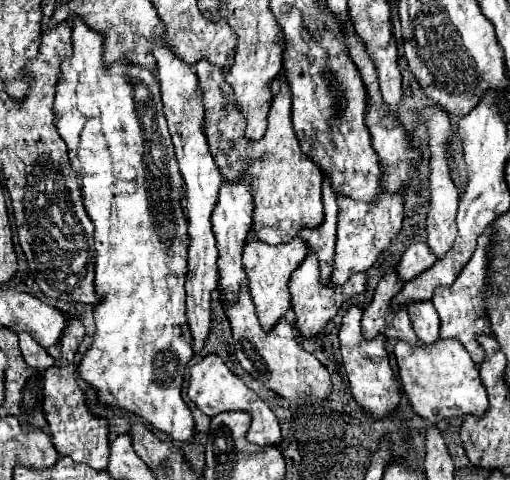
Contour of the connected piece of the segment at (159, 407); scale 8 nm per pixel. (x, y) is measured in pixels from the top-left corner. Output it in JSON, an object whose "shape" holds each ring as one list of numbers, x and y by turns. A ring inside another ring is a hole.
{"shape":[[74,19,74,31,72,31,72,45,74,45,74,53,72,57,62,61,62,79,58,83,56,89,56,101,54,101,54,111,56,111,56,127,62,135,62,139,68,145,70,151,70,165,72,169,80,175,82,179,82,193,84,193,84,207,92,219,92,223,96,225,96,233,94,233,94,241,96,241,96,293,102,297,102,301,94,307,94,321,96,321,96,335,94,335,94,343,92,347,86,351,78,371,80,377,96,391,96,401,100,405,112,405,112,407,120,407,128,413,134,413,142,419,146,419,152,427,164,431,166,435,170,435,174,441,182,441,182,443,192,443,194,439,194,419,192,413,188,409,188,405,182,401,182,383,184,383,184,373,186,373,186,365,192,359,194,351,192,351,192,335,186,323,186,315,184,315,184,279,188,273,188,219,184,215,182,209,182,189,184,189,184,179,178,171,178,161,174,155,174,147,172,147,172,139,168,133,168,125,164,119,164,111,162,111,162,99,160,99,160,87,156,77,140,67,140,65,130,65,130,63,114,63,112,67,104,69,102,67,102,35,92,31,90,27,86,27,82,23,82,19],[142,87,142,99,136,99,136,89],[158,377,166,377,168,381,162,385,158,381]]}

